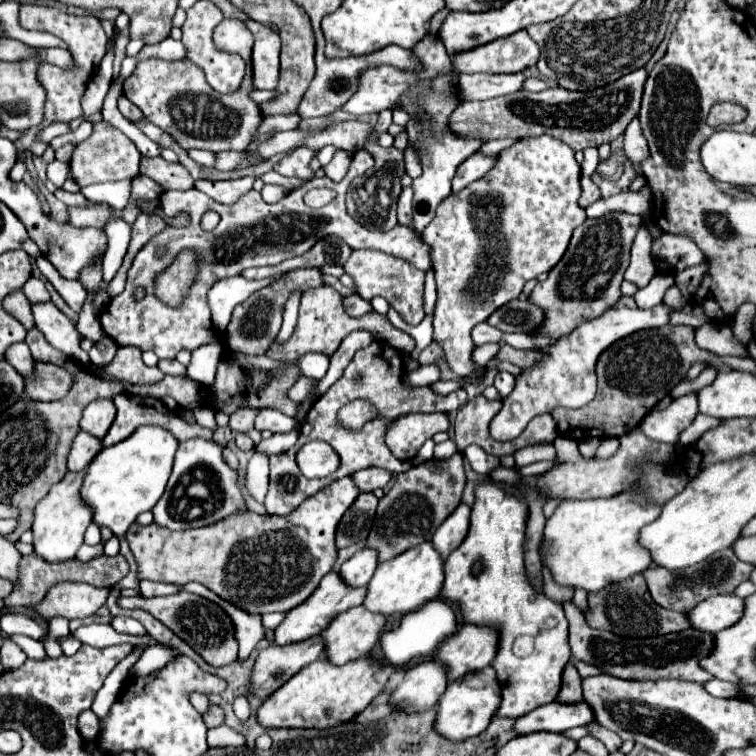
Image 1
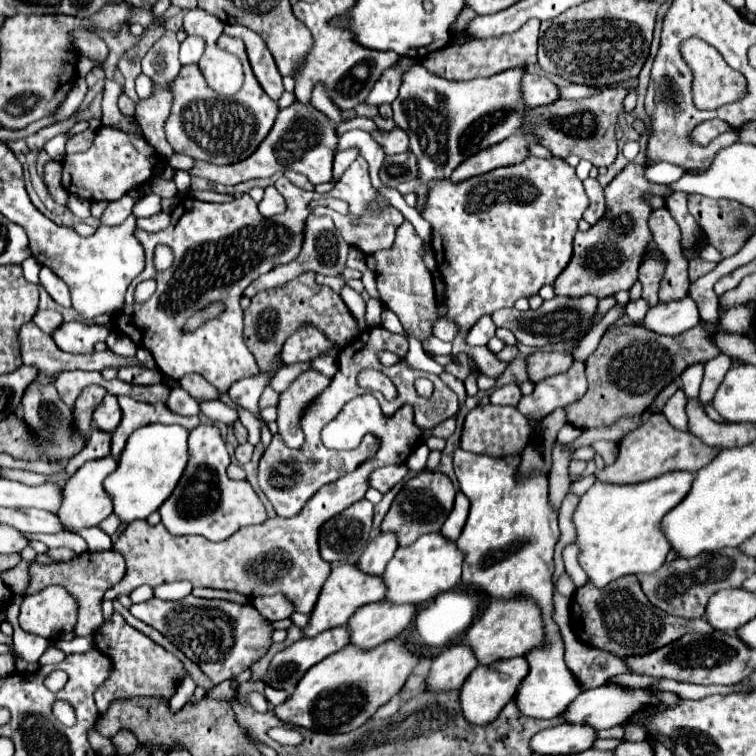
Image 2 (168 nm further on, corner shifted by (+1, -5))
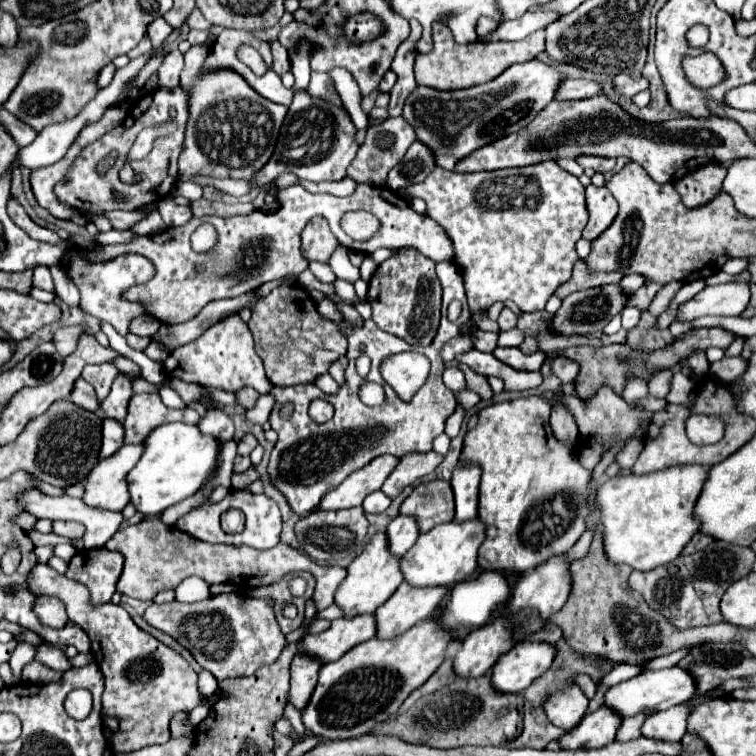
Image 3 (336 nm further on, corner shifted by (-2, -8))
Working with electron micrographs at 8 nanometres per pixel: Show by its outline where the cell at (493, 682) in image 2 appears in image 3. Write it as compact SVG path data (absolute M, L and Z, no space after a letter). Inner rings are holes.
M519 642L493 666L493 686L499 692L521 692L553 662L557 646L549 642Z

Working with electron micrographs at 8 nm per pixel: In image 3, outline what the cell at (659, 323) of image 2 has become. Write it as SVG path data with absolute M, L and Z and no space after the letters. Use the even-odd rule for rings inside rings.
M727 282L705 286L693 300L679 306L677 320L695 320L699 316L739 316L749 304L749 284Z

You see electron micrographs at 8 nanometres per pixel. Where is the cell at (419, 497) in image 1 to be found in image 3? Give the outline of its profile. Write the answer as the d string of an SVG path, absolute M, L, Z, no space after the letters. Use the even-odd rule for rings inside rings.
M445 480L421 484L405 500L405 508L401 508L401 514L417 516L421 532L429 532L437 524L451 522L455 516L451 484Z

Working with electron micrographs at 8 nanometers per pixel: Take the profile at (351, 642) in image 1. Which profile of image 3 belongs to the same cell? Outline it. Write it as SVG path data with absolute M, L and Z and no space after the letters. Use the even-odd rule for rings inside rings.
M401 582L397 592L375 612L377 636L395 638L403 634L417 622L431 616L445 594L447 588L411 588L411 584Z

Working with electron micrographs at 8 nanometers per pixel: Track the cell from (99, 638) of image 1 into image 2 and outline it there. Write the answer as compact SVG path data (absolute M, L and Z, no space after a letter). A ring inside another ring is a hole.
M186 673L186 677L182 677L182 681L178 683L174 697L170 699L170 707L172 707L172 711L180 709L180 707L194 695L194 689L196 689L196 683L194 683L194 679Z

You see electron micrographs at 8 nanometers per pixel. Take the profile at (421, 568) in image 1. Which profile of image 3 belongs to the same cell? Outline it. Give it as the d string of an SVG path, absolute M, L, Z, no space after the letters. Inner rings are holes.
M479 518L467 520L465 524L439 524L433 530L419 534L417 542L411 550L401 558L401 570L405 574L405 580L411 586L423 588L423 586L447 586L453 588L453 584L467 580L477 570L477 550L479 544L485 540L485 528Z

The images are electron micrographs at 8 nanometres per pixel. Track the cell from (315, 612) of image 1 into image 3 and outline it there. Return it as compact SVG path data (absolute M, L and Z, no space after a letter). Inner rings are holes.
M377 532L371 536L365 550L347 566L347 578L339 586L335 594L335 604L339 604L345 610L345 616L359 616L359 614L373 614L375 608L379 608L387 598L393 596L393 592L403 582L403 572L399 568L397 556L393 556L387 548L387 534Z

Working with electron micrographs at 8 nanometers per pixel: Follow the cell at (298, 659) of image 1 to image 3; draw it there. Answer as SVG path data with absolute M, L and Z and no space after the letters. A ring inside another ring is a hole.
M359 614L353 618L333 620L331 626L321 634L307 634L299 652L309 654L321 662L339 660L353 646L371 640L375 636L375 616Z

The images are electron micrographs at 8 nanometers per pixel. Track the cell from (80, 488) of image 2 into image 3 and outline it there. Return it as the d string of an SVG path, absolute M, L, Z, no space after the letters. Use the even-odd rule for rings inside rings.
M125 444L109 458L101 458L85 484L85 504L105 510L123 510L129 502L127 474L139 462L143 444Z

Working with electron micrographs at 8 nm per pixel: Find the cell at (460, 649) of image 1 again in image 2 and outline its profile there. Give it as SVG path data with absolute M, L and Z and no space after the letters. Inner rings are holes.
M520 597L512 601L490 601L490 605L482 611L482 615L468 627L468 631L462 637L462 643L472 649L480 665L492 665L502 659L524 655L526 651L540 645L542 639L544 639L544 625L540 609L536 609L532 601Z

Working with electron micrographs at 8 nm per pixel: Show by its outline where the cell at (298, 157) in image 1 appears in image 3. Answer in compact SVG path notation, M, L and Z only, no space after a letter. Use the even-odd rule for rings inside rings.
M345 178L341 182L319 182L319 184L301 180L299 184L309 192L327 192L335 196L351 196L351 192L355 192L355 182L351 178Z

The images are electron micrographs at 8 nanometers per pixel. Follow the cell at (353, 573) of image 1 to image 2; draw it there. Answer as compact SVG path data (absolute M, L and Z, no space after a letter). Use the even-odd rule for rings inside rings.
M382 533L366 547L366 551L360 555L356 567L366 575L382 575L386 563L392 559L396 547L398 547L396 535Z

